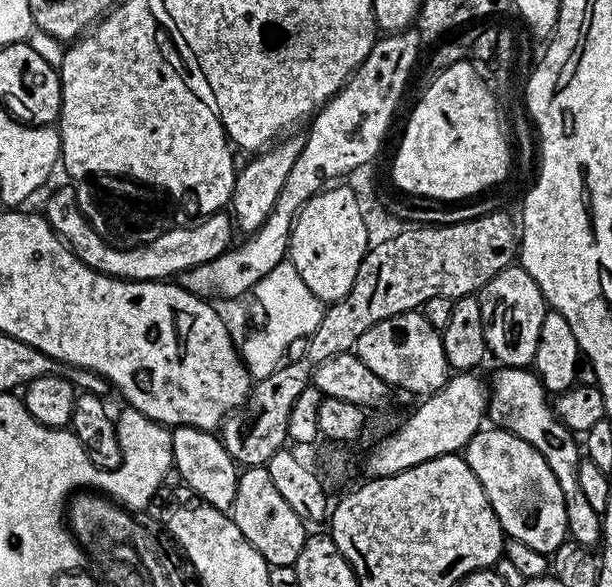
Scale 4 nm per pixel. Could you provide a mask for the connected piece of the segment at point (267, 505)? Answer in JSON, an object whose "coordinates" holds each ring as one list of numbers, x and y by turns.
{"coordinates":[[246,466,237,476,235,501,231,517,239,525,239,533,267,560,270,567,294,566,307,538,307,524,299,521,287,501,275,490,268,466]]}

